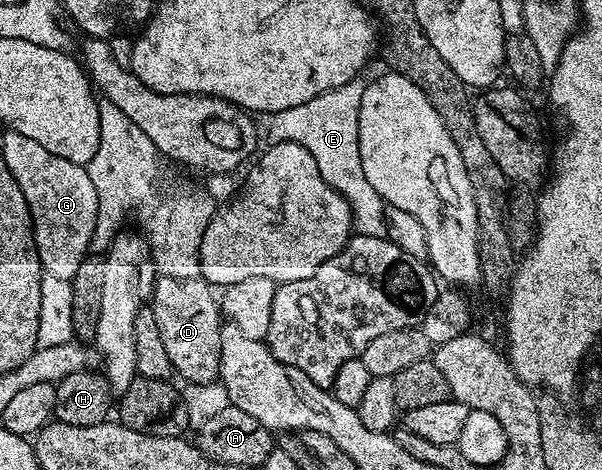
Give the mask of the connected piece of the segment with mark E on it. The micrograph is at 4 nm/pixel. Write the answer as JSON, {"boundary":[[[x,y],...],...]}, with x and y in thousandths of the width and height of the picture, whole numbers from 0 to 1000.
{"boundary":[[[596,168],[581,172],[566,185],[527,202],[527,211],[513,211],[513,219],[500,219],[493,228],[480,228],[465,240],[449,243],[449,298],[452,302],[485,300],[493,304],[500,313],[507,313],[507,321],[513,321],[513,330],[520,330],[520,338],[527,338],[527,357],[533,364],[533,381],[540,381],[540,389],[547,389],[547,398],[558,402],[583,434],[586,487],[591,498],[613,500],[615,504],[643,504],[640,449],[645,438],[633,423],[633,415],[626,415],[626,406],[620,406],[613,381],[606,381],[606,355],[600,355],[596,230],[600,228],[600,211],[606,187],[605,174],[600,174],[601,170]]]}

